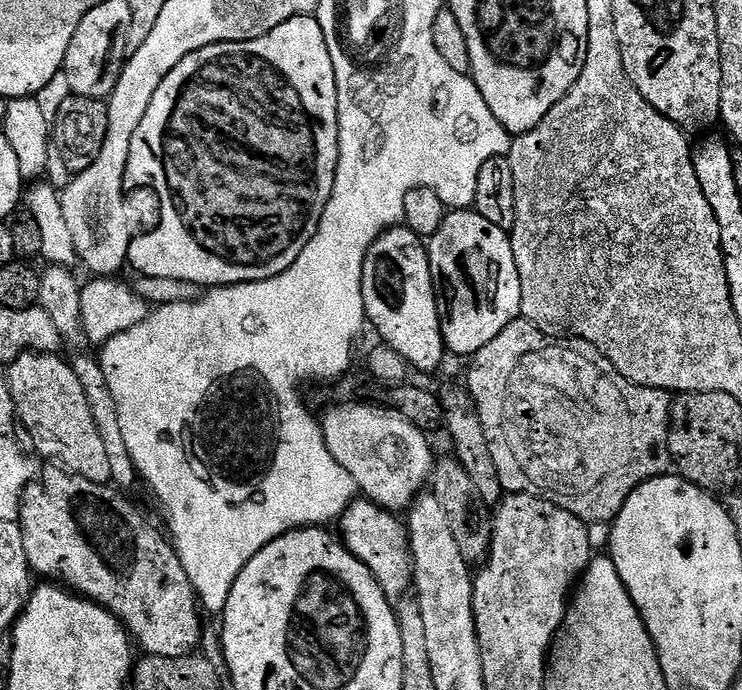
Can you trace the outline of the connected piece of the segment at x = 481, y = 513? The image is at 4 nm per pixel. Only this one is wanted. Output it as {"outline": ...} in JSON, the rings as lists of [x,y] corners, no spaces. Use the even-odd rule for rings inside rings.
{"outline":[[[455,455],[440,456],[430,481],[431,495],[438,498],[442,510],[446,510],[446,518],[450,522],[450,531],[458,542],[458,550],[462,550],[462,558],[466,558],[469,565],[480,566],[488,558],[488,551],[492,549],[493,509],[486,502],[482,502],[482,494],[478,494],[470,474],[456,459]]]}

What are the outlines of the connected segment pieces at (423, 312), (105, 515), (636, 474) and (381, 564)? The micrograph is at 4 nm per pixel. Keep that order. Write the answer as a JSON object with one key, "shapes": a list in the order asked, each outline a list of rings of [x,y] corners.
{"shapes":[[[[407,226],[389,228],[383,232],[366,254],[366,262],[362,270],[362,298],[364,299],[364,314],[369,325],[376,327],[379,339],[388,344],[413,369],[420,372],[432,372],[446,357],[444,339],[440,333],[440,311],[436,301],[436,287],[430,274],[430,258],[425,241],[414,234]]],[[[48,466],[45,472],[43,469],[20,496],[18,523],[24,535],[28,565],[37,577],[59,582],[118,617],[147,655],[162,658],[193,655],[202,644],[202,609],[196,591],[169,537],[163,531],[160,533],[124,496],[127,495],[115,487],[90,482],[90,478],[82,478],[67,468]]],[[[523,318],[510,322],[494,342],[486,342],[482,350],[478,350],[471,357],[468,368],[466,387],[476,403],[476,409],[482,422],[482,430],[486,430],[486,442],[490,446],[490,458],[494,458],[494,466],[498,469],[498,478],[502,482],[505,493],[537,496],[549,500],[554,506],[574,514],[579,520],[590,525],[594,522],[607,524],[616,519],[622,510],[626,498],[642,482],[653,480],[659,476],[667,476],[673,471],[672,452],[668,448],[668,433],[670,431],[670,417],[674,403],[673,393],[661,388],[647,388],[641,384],[630,382],[610,362],[610,358],[603,356],[590,342],[571,338],[556,338],[546,336],[537,330],[530,321]]],[[[357,498],[340,517],[338,527],[338,535],[350,554],[361,560],[370,570],[370,574],[374,574],[386,598],[393,602],[403,601],[414,584],[412,546],[408,540],[405,521],[367,498]]]]}

